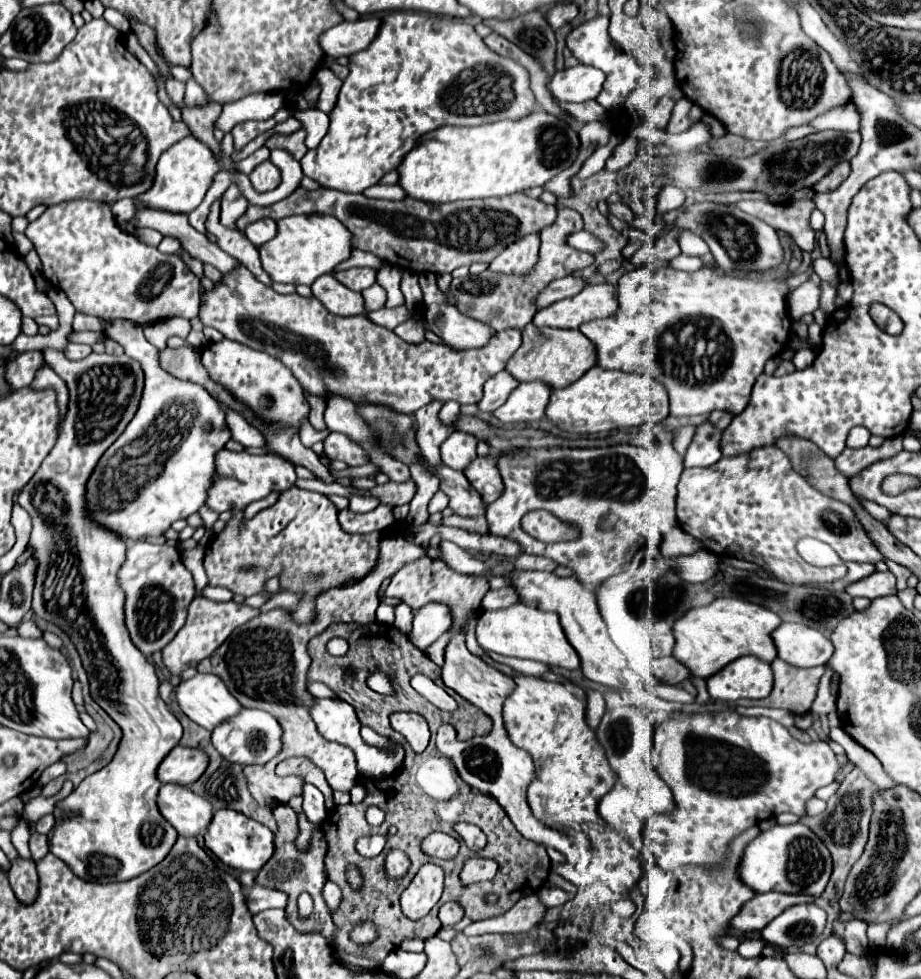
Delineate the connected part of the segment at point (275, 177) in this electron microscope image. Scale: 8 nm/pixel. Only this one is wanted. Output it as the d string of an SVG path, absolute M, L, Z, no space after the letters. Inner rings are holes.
M264 161L264 163L260 163L260 165L252 171L250 181L252 181L252 187L254 187L256 191L260 191L260 193L270 191L270 189L276 189L276 187L280 185L280 169L278 169L274 163Z

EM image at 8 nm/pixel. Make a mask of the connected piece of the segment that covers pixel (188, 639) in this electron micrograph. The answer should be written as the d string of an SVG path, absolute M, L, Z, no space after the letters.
M194 597L184 627L162 649L162 663L164 663L164 667L172 673L172 677L180 677L180 673L186 667L196 667L204 657L210 657L226 641L226 637L236 627L244 625L246 621L256 617L258 613L260 613L258 609L252 609L252 607L244 605L244 603L234 603L234 601L216 603L216 601L210 601L210 599L204 599L204 597Z

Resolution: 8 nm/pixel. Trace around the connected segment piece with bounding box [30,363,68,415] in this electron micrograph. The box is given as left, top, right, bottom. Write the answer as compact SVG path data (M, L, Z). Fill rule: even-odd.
M44 363L44 367L40 367L36 371L36 377L30 384L34 390L43 390L45 388L51 388L58 393L58 405L60 405L60 413L64 415L66 413L66 405L68 405L68 389L64 385L64 381L50 369L50 365Z

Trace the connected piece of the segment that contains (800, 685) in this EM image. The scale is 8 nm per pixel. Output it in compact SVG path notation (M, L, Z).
M778 657L772 661L774 671L774 689L764 701L746 701L738 703L744 707L760 705L760 707L780 707L788 709L794 715L804 715L810 711L812 701L816 699L820 677L824 675L824 667L800 669L792 667Z

